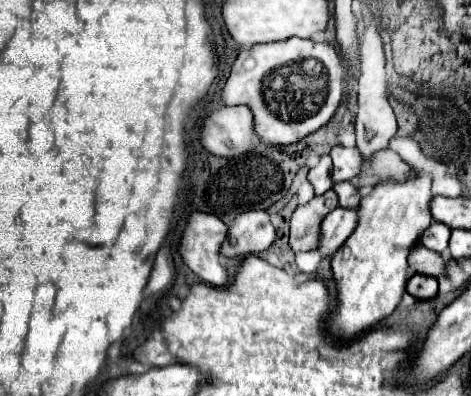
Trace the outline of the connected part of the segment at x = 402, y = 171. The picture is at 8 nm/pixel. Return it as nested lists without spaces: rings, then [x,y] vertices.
[[[384,149],[380,153],[374,153],[370,159],[362,163],[362,169],[354,179],[354,185],[356,187],[376,185],[378,181],[386,181],[386,179],[402,181],[408,175],[410,175],[410,167],[394,151]]]

